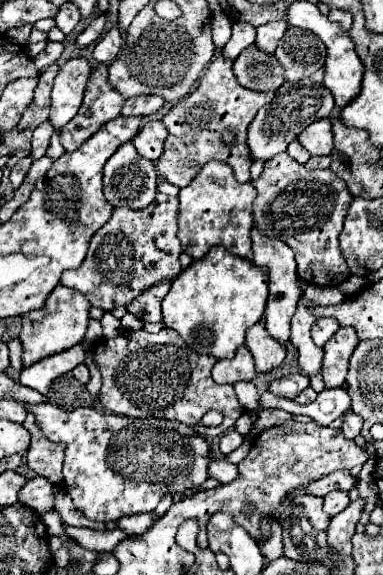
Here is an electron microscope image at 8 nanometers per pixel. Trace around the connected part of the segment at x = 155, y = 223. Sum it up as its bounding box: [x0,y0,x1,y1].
[60,193,180,311]

